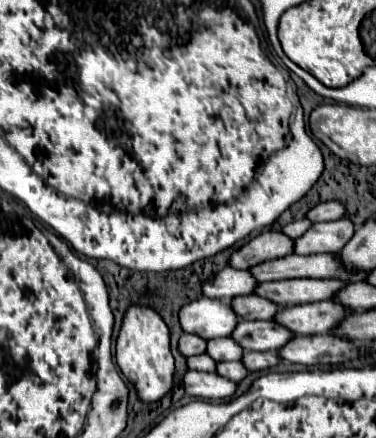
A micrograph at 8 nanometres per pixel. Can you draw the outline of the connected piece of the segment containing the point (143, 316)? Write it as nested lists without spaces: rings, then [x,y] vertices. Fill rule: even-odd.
[[[130,306],[124,314],[122,330],[116,340],[116,362],[124,378],[132,382],[138,398],[146,404],[162,400],[174,388],[174,356],[170,350],[170,332],[164,320],[150,308]]]

